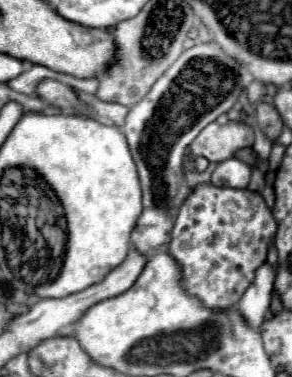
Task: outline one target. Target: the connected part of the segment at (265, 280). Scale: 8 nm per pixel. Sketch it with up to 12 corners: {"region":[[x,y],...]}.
{"region":[[257,267],[237,307],[251,327],[263,323],[271,305],[275,269]]}

